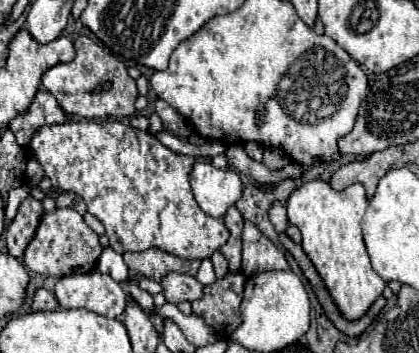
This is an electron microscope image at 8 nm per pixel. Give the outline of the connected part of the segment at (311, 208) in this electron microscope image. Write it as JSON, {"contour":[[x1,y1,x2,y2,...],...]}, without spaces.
{"contour":[[313,179,297,187,287,199,289,223,299,227,303,249,325,281,333,301,349,319,357,319,383,293,385,281,373,271,361,235,361,217,367,209,367,195,361,183,335,191,327,181]]}

